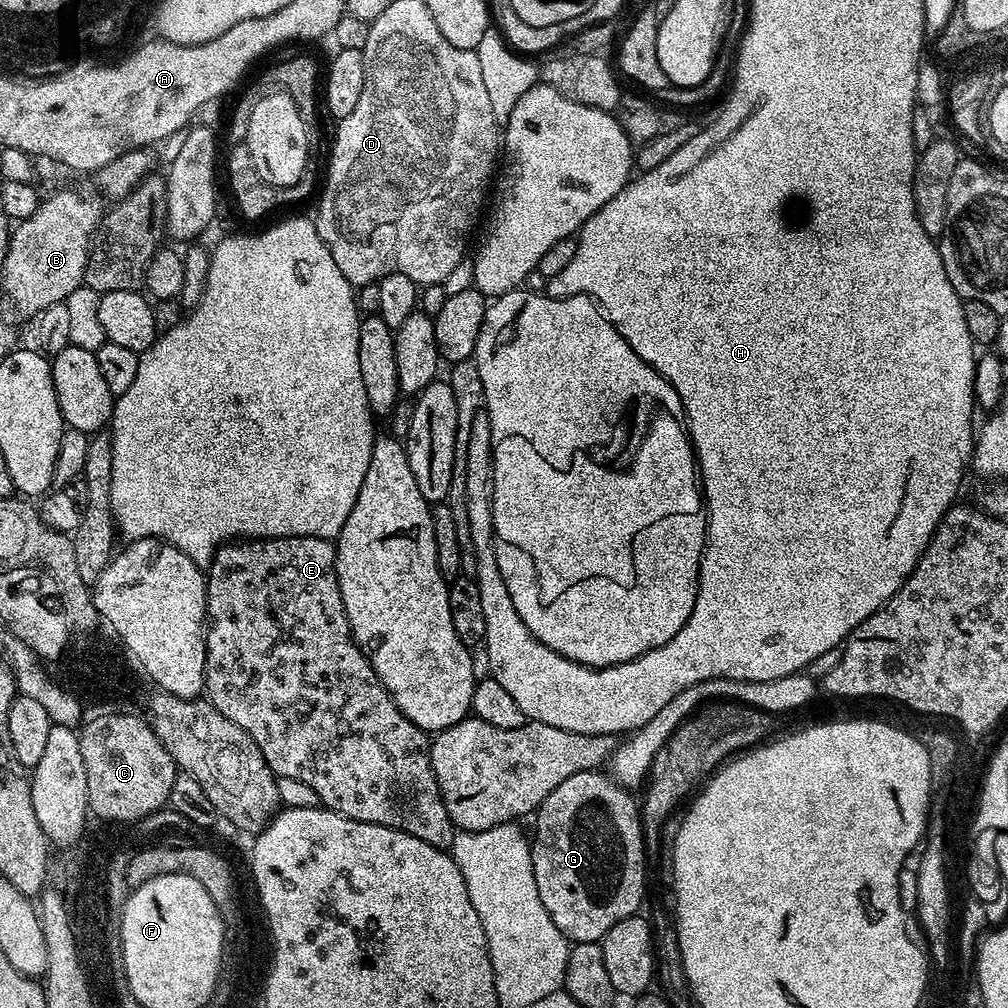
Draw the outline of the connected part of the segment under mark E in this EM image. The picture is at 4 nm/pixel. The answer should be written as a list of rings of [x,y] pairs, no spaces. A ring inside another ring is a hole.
[[[291,536],[290,538],[270,538],[269,540],[249,539],[247,542],[229,542],[216,550],[216,556],[212,559],[211,564],[206,568],[206,587],[208,590],[208,610],[206,613],[206,666],[204,667],[204,686],[206,689],[206,699],[208,703],[213,704],[223,716],[230,722],[234,722],[234,726],[238,726],[242,730],[246,730],[246,734],[250,734],[250,738],[258,746],[258,750],[262,750],[262,758],[266,758],[266,762],[270,766],[270,770],[277,778],[284,776],[288,780],[293,780],[296,784],[305,784],[314,795],[317,796],[319,803],[323,807],[330,809],[332,812],[342,814],[351,820],[361,820],[367,824],[377,824],[378,826],[386,826],[387,828],[398,828],[401,832],[417,836],[422,842],[426,842],[435,848],[445,850],[451,849],[454,838],[457,834],[457,827],[453,824],[450,814],[446,810],[446,802],[442,802],[442,794],[440,787],[436,781],[436,775],[432,769],[432,763],[428,757],[428,749],[430,747],[429,733],[423,732],[418,726],[414,726],[414,722],[410,722],[410,718],[406,718],[402,714],[402,710],[398,710],[398,706],[394,702],[392,695],[380,685],[380,679],[376,671],[372,669],[371,659],[362,651],[359,644],[352,639],[352,631],[350,630],[350,622],[346,618],[346,610],[342,606],[342,594],[338,586],[338,578],[336,577],[336,545],[333,541],[323,540],[322,538],[310,538],[309,536]]]

